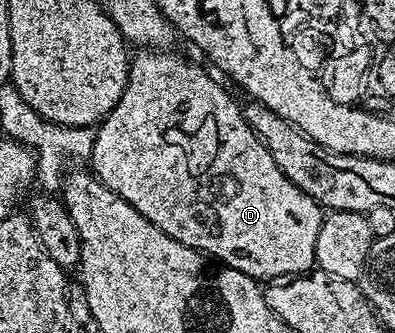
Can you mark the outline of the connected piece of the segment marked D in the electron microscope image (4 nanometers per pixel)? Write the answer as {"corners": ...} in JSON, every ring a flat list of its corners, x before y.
{"corners":[[140,50,131,57,128,66,128,81,124,87,122,98,110,110,103,120,99,121,95,129,93,154,90,168,97,180,104,183,114,194,126,198,138,214,142,214,158,230,162,230,170,238,182,242,191,248,197,248,205,256,230,266,234,270,242,270,242,274,251,276,257,282,276,282,281,278,291,278,313,271,316,263,316,247,318,246,318,230,322,226,326,212,310,194,306,194,274,162,270,150,266,150,258,134,246,122,244,108,236,105,236,100,207,72,196,64,191,64,184,56,175,56,172,50]]}

